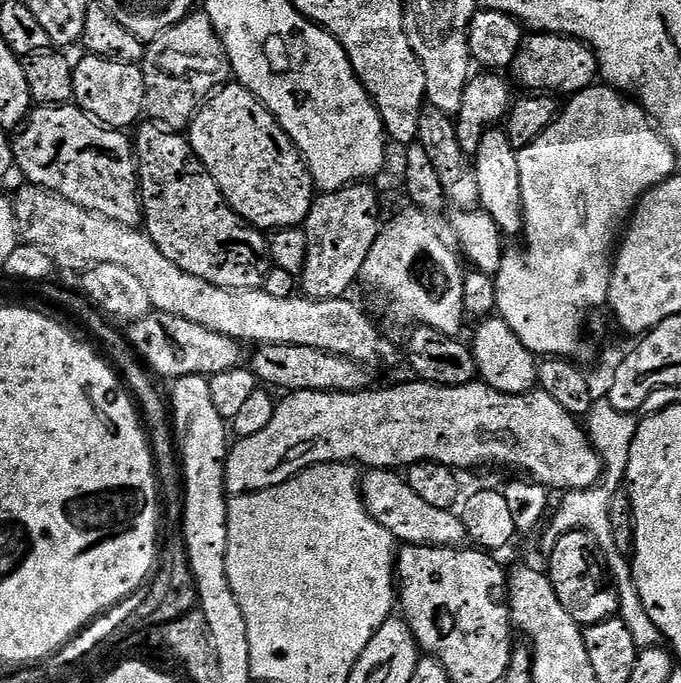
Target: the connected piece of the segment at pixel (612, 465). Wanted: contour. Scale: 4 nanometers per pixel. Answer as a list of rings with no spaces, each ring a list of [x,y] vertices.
[[[600,398],[593,403],[592,409],[586,417],[586,431],[592,447],[600,456],[604,469],[601,482],[599,485],[584,488],[582,491],[569,489],[563,495],[565,497],[560,506],[558,504],[553,511],[547,527],[552,531],[552,545],[557,545],[561,538],[572,532],[586,532],[595,538],[608,568],[608,575],[611,577],[616,592],[619,594],[619,619],[626,622],[626,626],[629,627],[636,648],[643,650],[661,645],[664,639],[657,626],[651,621],[645,606],[642,605],[637,584],[634,582],[631,561],[616,547],[610,524],[611,502],[625,483],[630,460],[630,447],[633,446],[633,440],[637,436],[638,428],[639,419],[633,413],[614,409],[608,399]]]

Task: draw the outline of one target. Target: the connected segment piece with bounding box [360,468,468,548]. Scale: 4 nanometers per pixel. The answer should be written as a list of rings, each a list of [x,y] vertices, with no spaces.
[[[390,468],[367,469],[360,482],[360,497],[364,499],[368,513],[378,522],[378,526],[386,526],[386,530],[390,530],[392,537],[401,545],[455,548],[468,540],[463,515],[453,509],[430,506],[399,471]]]

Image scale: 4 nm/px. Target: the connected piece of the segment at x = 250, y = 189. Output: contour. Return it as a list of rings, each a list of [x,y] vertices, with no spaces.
[[[235,82],[225,84],[197,112],[186,129],[186,135],[194,154],[204,163],[210,178],[214,178],[228,205],[247,224],[261,230],[279,230],[305,223],[314,201],[314,185],[312,175],[308,173],[308,163],[300,155],[295,142],[284,133],[283,126],[272,117],[266,105],[250,89]]]

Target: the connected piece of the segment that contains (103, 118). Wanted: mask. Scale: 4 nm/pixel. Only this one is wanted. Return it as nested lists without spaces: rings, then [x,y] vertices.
[[[85,55],[83,59],[78,62],[76,60],[72,70],[72,100],[76,107],[106,128],[128,130],[128,127],[131,129],[139,125],[145,115],[144,100],[148,96],[143,67],[140,64],[110,62],[106,58],[90,55]]]

